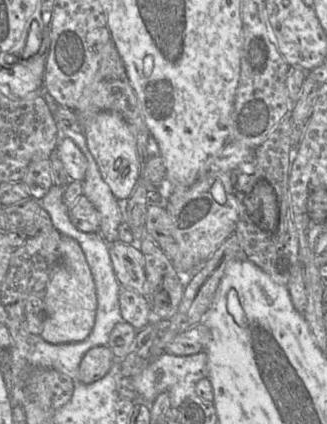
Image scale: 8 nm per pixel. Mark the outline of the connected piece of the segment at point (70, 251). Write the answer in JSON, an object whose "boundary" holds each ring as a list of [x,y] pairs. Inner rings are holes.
{"boundary":[[[61,234],[60,262],[52,271],[46,287],[44,304],[45,320],[41,337],[51,344],[81,342],[91,333],[97,310],[94,280],[79,243]]]}

